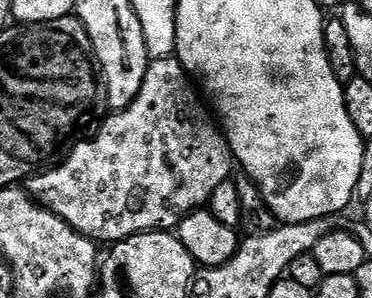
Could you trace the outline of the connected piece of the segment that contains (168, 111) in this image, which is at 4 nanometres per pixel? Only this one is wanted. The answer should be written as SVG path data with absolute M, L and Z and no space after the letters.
M175 56L163 57L157 61L152 61L146 71L146 79L142 79L142 91L138 95L138 99L134 99L134 103L130 103L128 109L109 112L104 122L100 125L99 131L96 132L95 137L85 139L73 145L59 163L45 168L43 171L33 175L33 177L29 177L26 182L28 194L40 205L46 206L51 213L58 215L66 223L70 223L70 227L74 227L74 231L86 235L91 241L97 243L103 243L103 241L115 243L117 241L124 241L126 238L133 237L139 233L175 230L183 217L196 212L197 209L205 208L208 200L214 195L218 183L229 180L234 173L234 158L232 156L232 149L228 145L228 140L224 138L217 118L213 116L209 106L202 100L198 89L198 94L196 94L196 89L192 84L194 84L193 78L184 70L182 63L177 61Z

